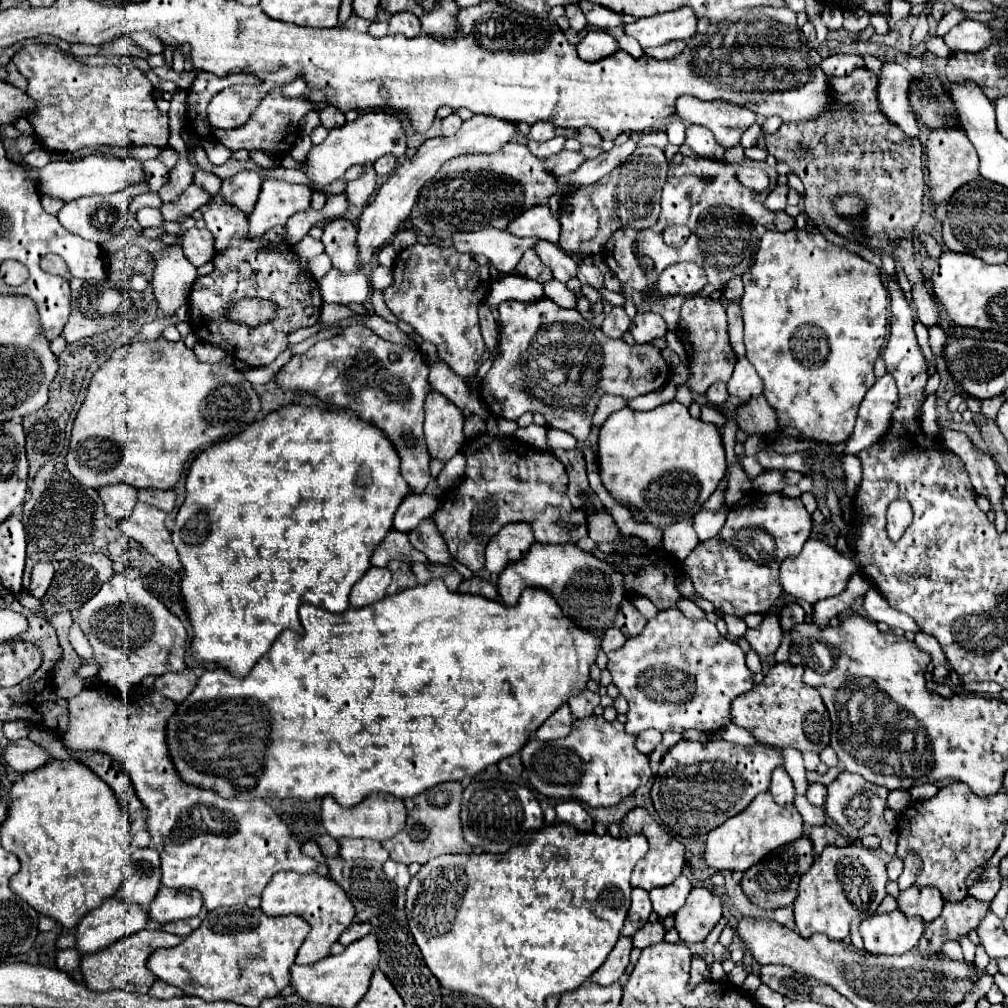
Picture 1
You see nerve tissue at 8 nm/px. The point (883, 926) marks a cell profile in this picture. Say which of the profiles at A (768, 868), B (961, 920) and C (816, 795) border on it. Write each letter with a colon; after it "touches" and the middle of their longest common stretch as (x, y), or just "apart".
A: apart
B: touches (922, 935)
C: apart

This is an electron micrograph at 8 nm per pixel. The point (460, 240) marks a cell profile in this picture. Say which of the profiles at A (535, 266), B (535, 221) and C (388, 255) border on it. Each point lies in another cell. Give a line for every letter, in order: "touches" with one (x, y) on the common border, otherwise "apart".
A: touches (521, 257)
B: touches (522, 236)
C: apart

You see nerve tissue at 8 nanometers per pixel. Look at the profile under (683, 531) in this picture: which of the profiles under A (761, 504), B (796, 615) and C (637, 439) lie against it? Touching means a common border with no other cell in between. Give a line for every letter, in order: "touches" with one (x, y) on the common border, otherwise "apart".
A: touches (689, 553)
B: apart
C: touches (676, 521)

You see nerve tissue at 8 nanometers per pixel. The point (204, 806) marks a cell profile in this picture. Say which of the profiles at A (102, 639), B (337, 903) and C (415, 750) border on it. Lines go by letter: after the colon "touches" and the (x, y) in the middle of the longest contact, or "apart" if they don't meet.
A: touches (118, 688)
B: touches (285, 870)
C: touches (191, 783)

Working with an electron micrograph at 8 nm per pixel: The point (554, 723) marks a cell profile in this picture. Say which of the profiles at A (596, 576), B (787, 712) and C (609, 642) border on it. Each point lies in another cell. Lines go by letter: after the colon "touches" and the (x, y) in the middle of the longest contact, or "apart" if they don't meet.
A: apart
B: apart
C: apart

